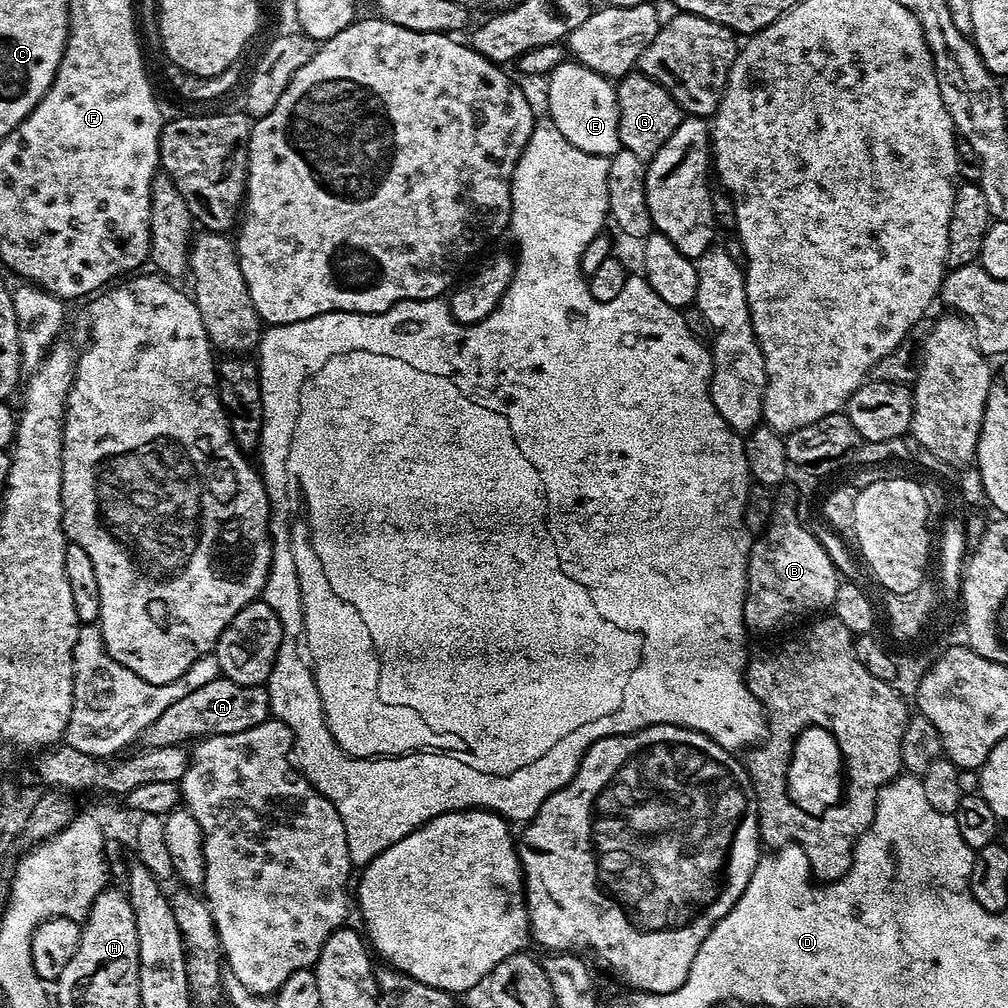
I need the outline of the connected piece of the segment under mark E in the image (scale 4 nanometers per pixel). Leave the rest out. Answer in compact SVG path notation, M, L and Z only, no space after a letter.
M573 60L559 63L549 75L548 112L551 125L566 140L592 155L613 157L620 151L620 111L615 85L607 77Z

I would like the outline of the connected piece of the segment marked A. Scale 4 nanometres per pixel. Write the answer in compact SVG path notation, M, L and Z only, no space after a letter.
M219 678L201 686L186 698L174 702L158 720L143 732L142 740L147 747L184 746L205 736L225 736L250 730L272 716L267 687L255 684L242 686L233 680Z

